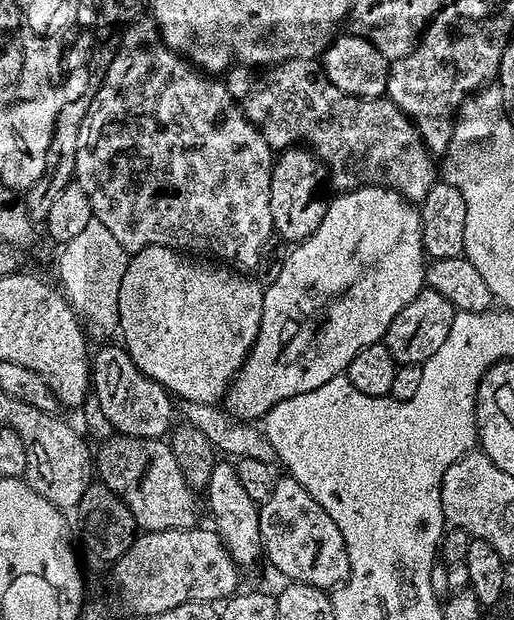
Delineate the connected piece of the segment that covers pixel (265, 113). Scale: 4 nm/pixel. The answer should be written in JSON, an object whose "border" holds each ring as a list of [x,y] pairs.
{"border":[[[289,59],[279,65],[252,67],[236,64],[227,70],[225,84],[241,111],[261,131],[273,151],[303,146],[311,150],[329,174],[329,185],[335,191],[360,189],[363,185],[383,185],[396,189],[412,203],[422,203],[435,186],[437,161],[421,139],[415,124],[395,104],[381,97],[354,97],[333,87],[322,64],[315,59]]]}

